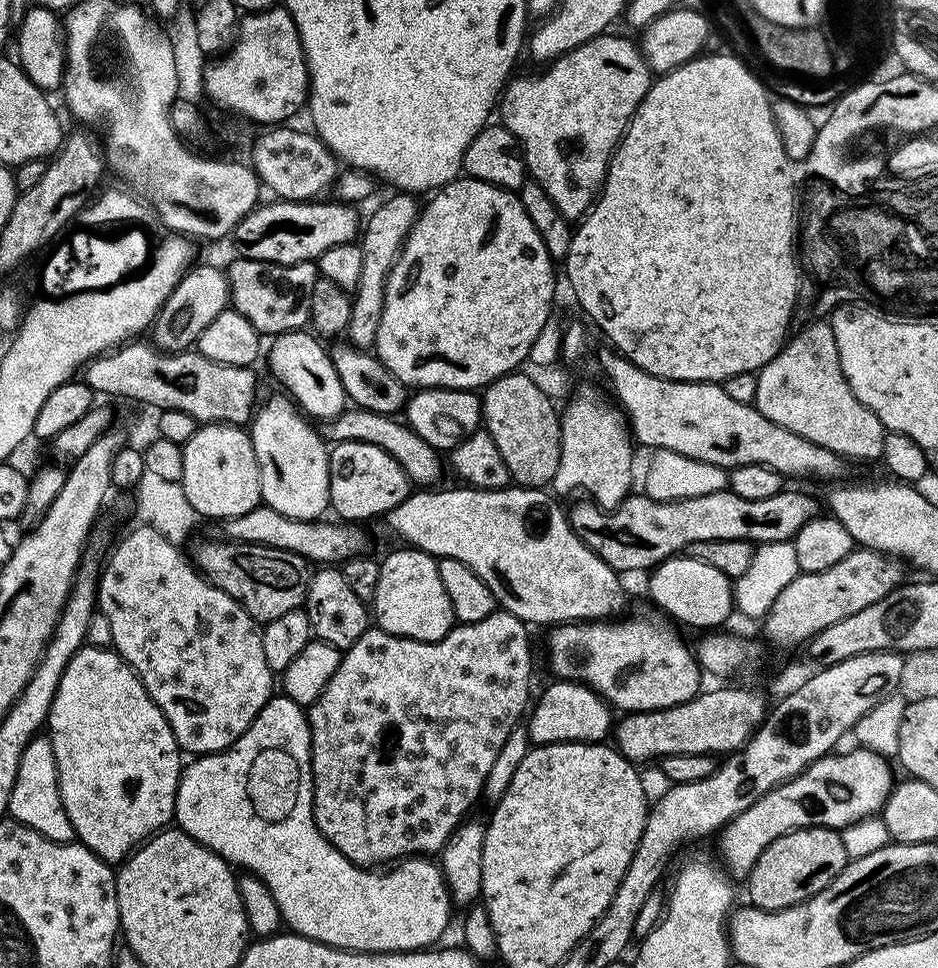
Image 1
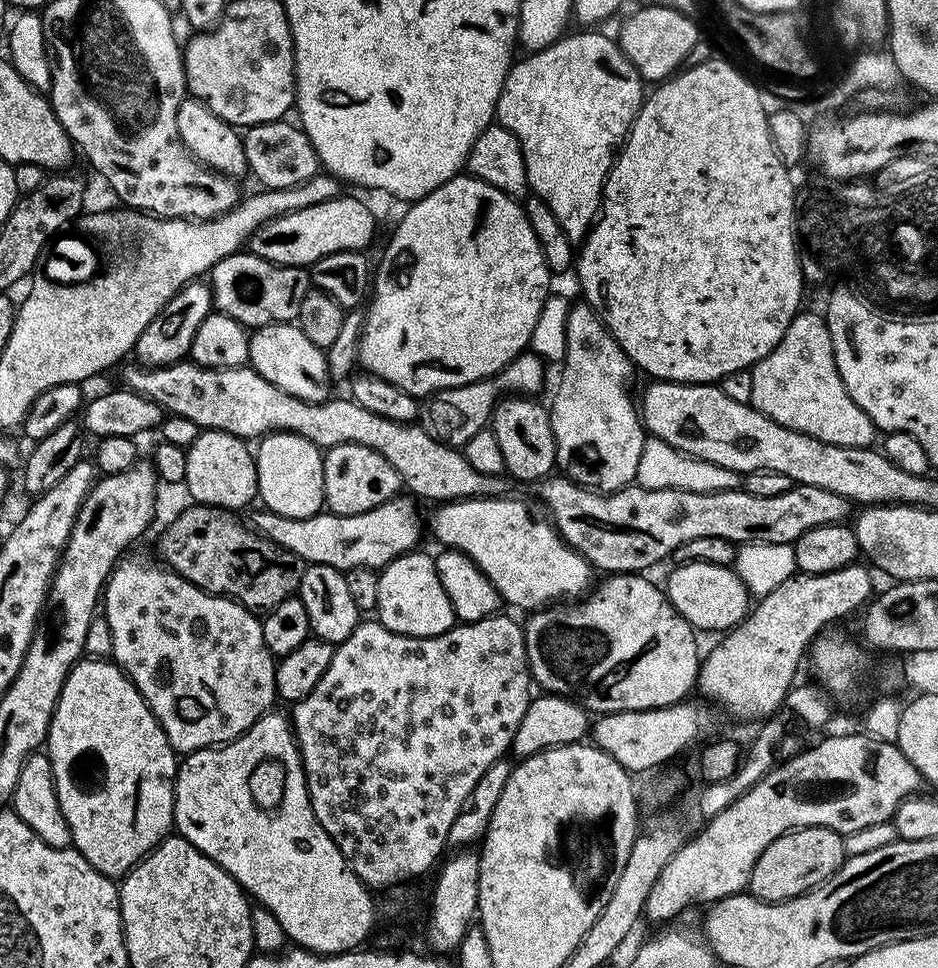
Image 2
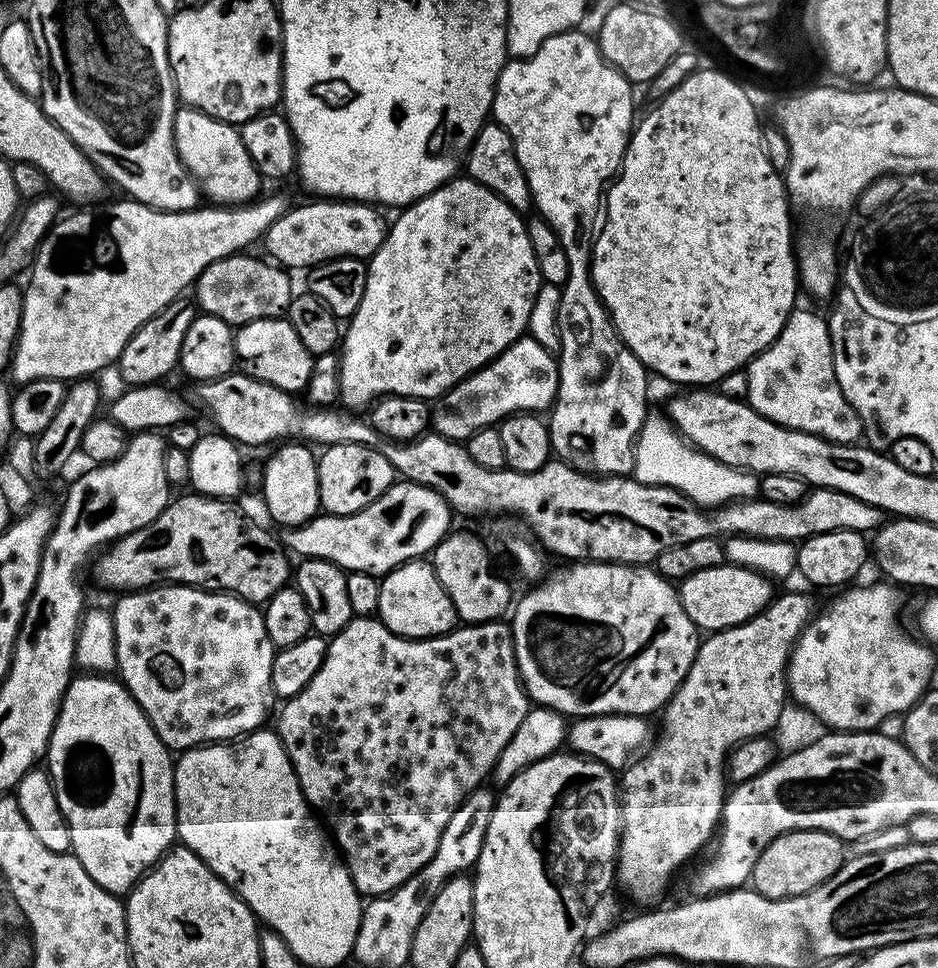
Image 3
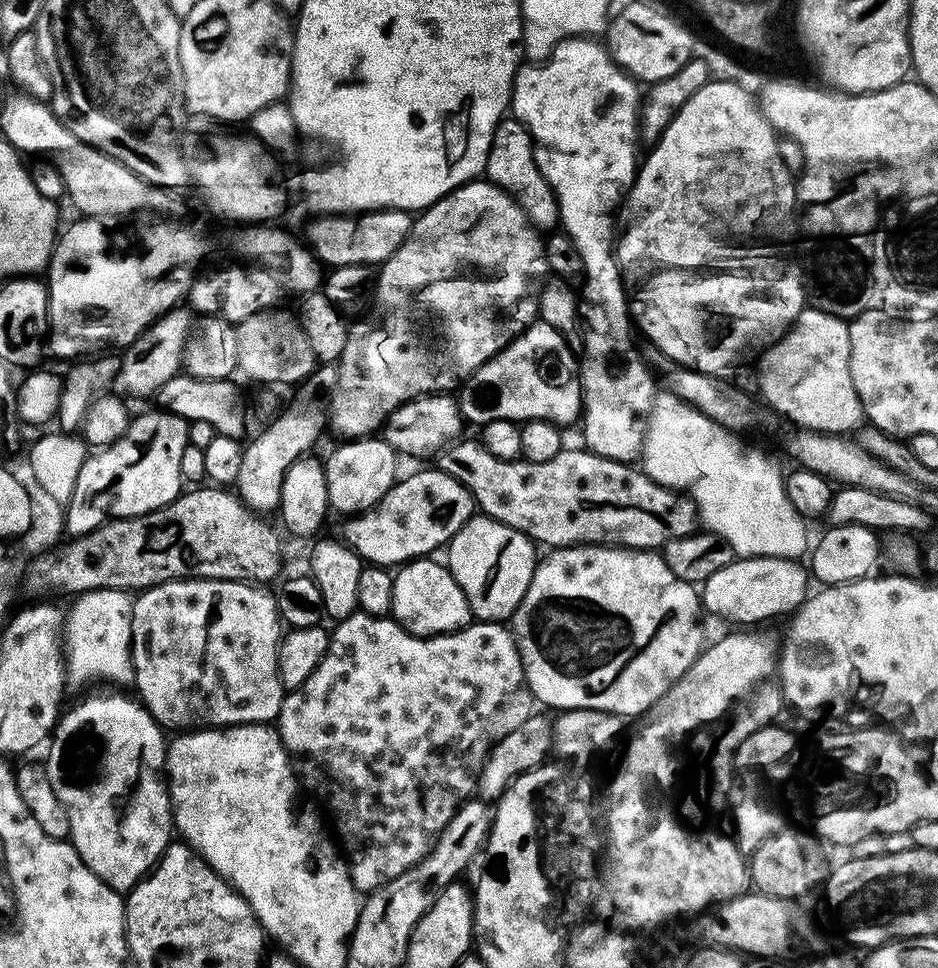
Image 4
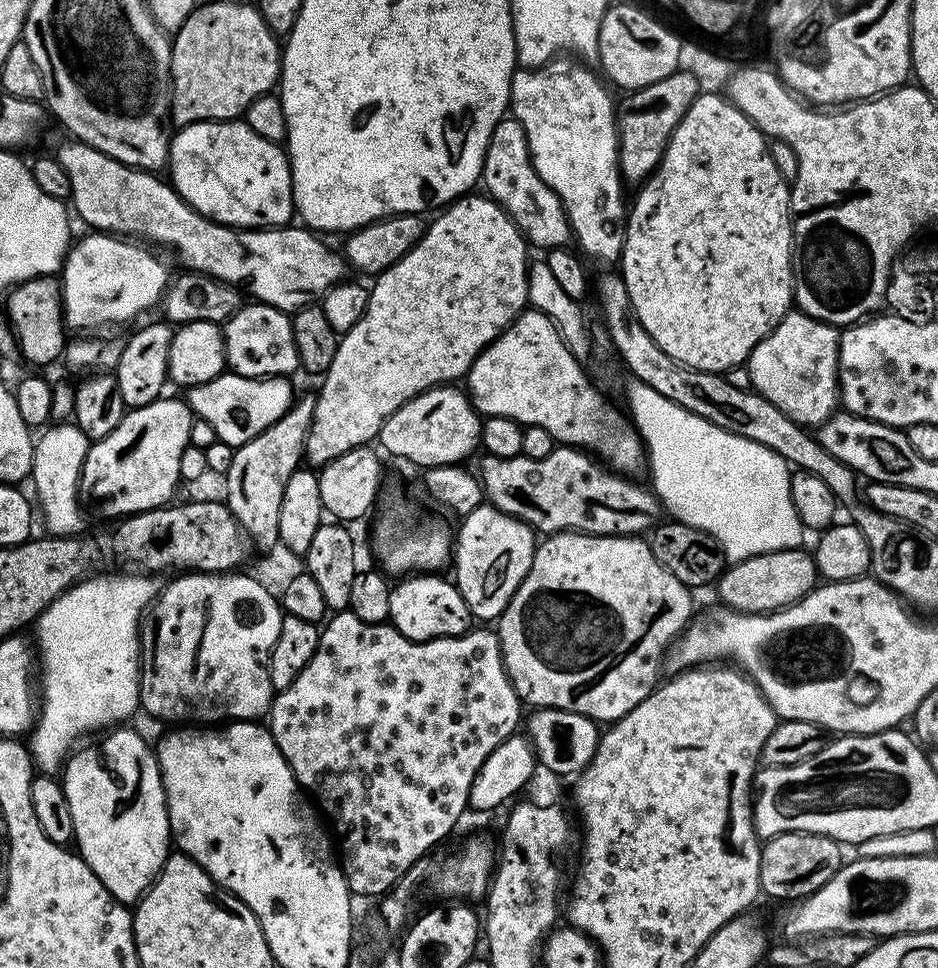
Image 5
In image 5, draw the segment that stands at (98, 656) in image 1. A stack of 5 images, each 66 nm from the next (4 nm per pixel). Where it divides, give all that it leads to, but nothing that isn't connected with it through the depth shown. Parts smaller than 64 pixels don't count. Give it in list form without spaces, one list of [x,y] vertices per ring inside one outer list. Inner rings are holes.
[[[113,727],[107,734],[101,735],[104,737],[101,738],[100,744],[92,744],[89,748],[77,747],[63,761],[62,783],[78,854],[84,859],[86,866],[94,870],[102,886],[110,890],[110,894],[119,904],[132,906],[156,881],[162,866],[168,860],[168,844],[170,848],[172,830],[168,827],[168,800],[164,797],[160,763],[156,760],[153,745],[148,745],[134,729],[128,727]]]

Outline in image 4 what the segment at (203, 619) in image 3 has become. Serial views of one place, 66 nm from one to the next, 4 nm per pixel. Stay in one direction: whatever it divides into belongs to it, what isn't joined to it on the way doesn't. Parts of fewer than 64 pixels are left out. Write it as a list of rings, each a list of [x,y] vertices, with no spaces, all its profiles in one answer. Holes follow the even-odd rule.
[[[171,580],[143,589],[132,602],[132,680],[139,703],[161,729],[199,730],[275,721],[286,690],[278,678],[276,655],[282,621],[275,595],[239,580]]]

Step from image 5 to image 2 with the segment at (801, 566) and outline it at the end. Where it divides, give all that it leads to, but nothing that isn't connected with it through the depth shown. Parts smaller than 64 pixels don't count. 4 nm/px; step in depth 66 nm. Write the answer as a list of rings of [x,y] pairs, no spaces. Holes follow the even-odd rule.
[[[680,562],[668,576],[666,599],[693,629],[724,634],[736,627],[750,611],[750,593],[731,567],[706,562]]]

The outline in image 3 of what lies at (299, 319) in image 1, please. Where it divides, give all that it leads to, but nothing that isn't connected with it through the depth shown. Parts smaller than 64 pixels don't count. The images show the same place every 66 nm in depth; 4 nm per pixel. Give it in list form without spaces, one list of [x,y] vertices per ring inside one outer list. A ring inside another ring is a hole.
[[[248,255],[227,256],[218,262],[210,262],[210,266],[202,270],[194,285],[194,300],[201,313],[222,318],[233,326],[271,316],[283,317],[287,313],[294,295],[292,280],[288,277],[291,275],[267,259],[255,260]]]

